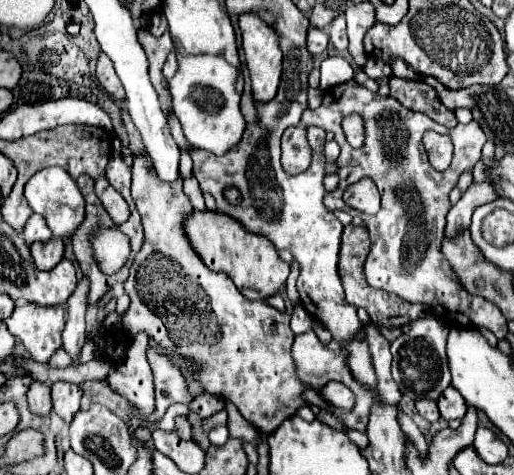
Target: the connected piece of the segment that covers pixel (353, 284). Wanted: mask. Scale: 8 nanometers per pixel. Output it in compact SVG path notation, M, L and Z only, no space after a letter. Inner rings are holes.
M346 225L342 233L342 249L340 249L340 277L346 289L346 301L352 303L354 307L364 307L372 323L378 327L402 327L406 323L412 323L418 317L430 317L430 307L422 307L418 303L406 303L398 295L386 293L382 289L374 289L366 283L364 263L366 263L368 253L370 253L370 237L368 237L366 227Z

